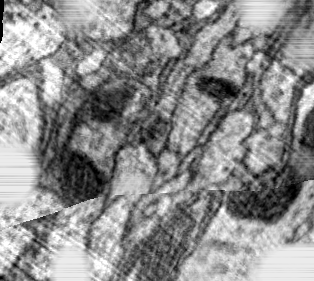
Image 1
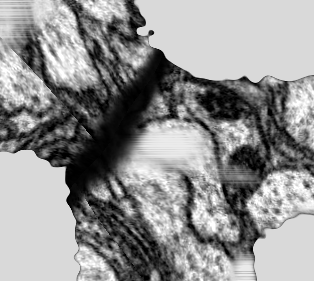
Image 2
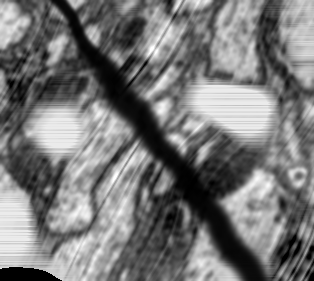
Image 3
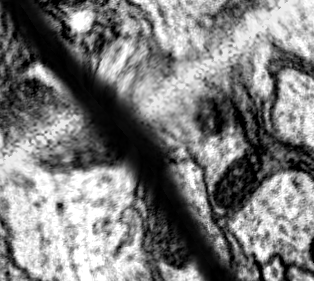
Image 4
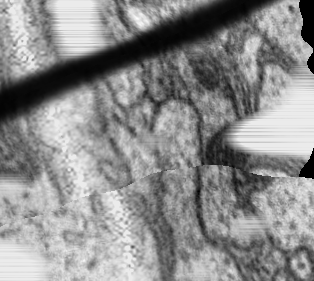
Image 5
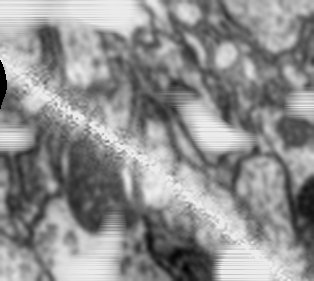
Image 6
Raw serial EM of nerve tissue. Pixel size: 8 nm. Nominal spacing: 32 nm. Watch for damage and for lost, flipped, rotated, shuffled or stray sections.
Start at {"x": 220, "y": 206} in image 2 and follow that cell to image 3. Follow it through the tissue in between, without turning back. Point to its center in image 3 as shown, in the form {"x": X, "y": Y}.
{"x": 110, "y": 124}

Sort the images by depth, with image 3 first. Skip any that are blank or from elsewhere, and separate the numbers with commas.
3, 2, 6, 4, 5, 1

